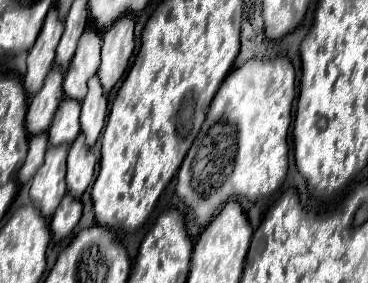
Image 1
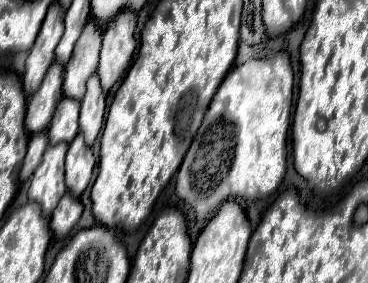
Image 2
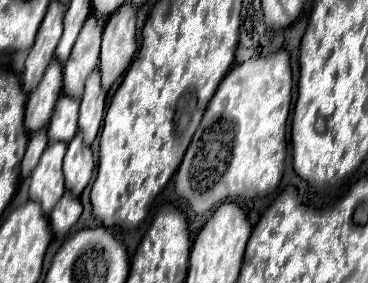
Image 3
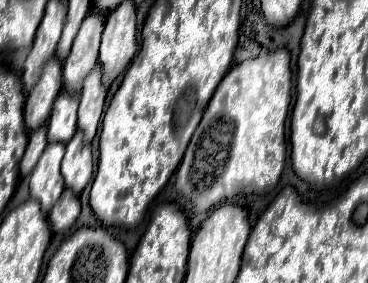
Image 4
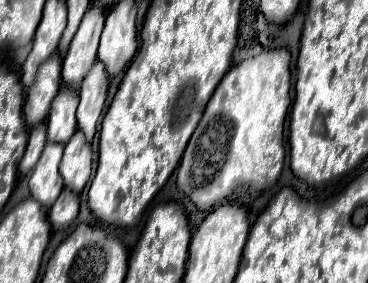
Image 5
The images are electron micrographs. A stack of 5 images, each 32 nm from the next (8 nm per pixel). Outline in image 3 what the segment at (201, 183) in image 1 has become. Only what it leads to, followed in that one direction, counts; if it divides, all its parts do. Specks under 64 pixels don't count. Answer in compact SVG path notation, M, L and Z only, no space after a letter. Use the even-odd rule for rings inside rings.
M286 50L234 66L210 100L200 128L176 172L176 192L198 216L210 216L226 198L272 194L284 174L292 68Z

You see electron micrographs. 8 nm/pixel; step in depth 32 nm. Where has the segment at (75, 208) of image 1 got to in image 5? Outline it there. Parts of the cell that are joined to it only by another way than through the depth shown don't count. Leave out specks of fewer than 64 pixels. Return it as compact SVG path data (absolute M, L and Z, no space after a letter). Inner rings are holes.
M64 188L60 198L52 206L52 210L48 212L48 220L54 230L66 230L76 220L78 210L80 210L78 194L72 192L70 188Z

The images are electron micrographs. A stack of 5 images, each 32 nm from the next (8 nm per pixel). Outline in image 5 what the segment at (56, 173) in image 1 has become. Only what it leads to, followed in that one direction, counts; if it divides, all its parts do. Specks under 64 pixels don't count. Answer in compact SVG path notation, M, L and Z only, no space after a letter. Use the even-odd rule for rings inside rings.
M46 144L36 168L30 176L30 194L34 200L42 204L44 210L50 210L56 198L60 196L64 182L58 172L60 160L62 160L64 144Z

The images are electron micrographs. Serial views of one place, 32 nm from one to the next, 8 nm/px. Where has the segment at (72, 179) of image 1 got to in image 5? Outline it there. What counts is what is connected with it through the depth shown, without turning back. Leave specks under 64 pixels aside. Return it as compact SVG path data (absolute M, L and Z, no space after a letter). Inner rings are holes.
M76 130L72 140L64 148L60 174L64 178L64 184L78 194L84 190L84 186L90 180L92 150L90 150L90 144L84 140L84 134L80 130Z

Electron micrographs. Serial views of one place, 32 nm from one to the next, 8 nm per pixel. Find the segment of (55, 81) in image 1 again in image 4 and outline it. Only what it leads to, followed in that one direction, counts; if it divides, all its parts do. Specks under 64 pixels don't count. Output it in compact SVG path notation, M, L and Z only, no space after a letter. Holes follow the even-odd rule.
M52 58L44 66L44 72L36 88L32 88L32 92L28 94L26 106L24 106L24 120L30 130L36 130L48 122L52 104L56 96L60 94L60 90L62 90L62 64L60 60Z

